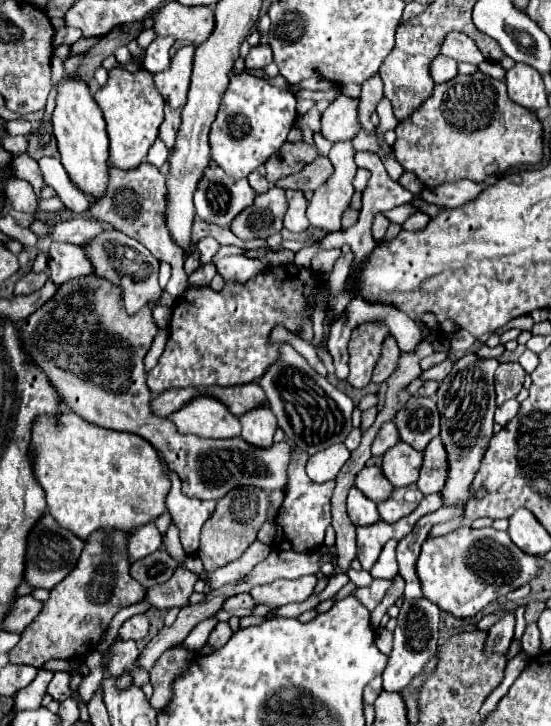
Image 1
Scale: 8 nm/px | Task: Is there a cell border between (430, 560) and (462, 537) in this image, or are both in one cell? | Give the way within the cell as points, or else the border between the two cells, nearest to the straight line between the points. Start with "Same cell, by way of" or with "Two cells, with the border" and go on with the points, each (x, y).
Same cell, by way of (426, 562), (431, 577), (452, 569)

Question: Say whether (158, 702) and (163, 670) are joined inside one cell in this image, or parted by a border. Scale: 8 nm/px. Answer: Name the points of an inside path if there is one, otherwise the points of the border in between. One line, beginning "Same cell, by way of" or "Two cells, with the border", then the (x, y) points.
Same cell, by way of (160, 686)

